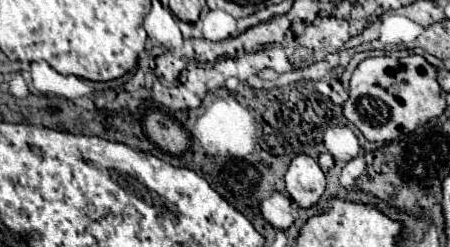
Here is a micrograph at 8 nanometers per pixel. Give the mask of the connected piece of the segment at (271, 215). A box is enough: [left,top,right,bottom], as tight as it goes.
[260,193,294,229]

